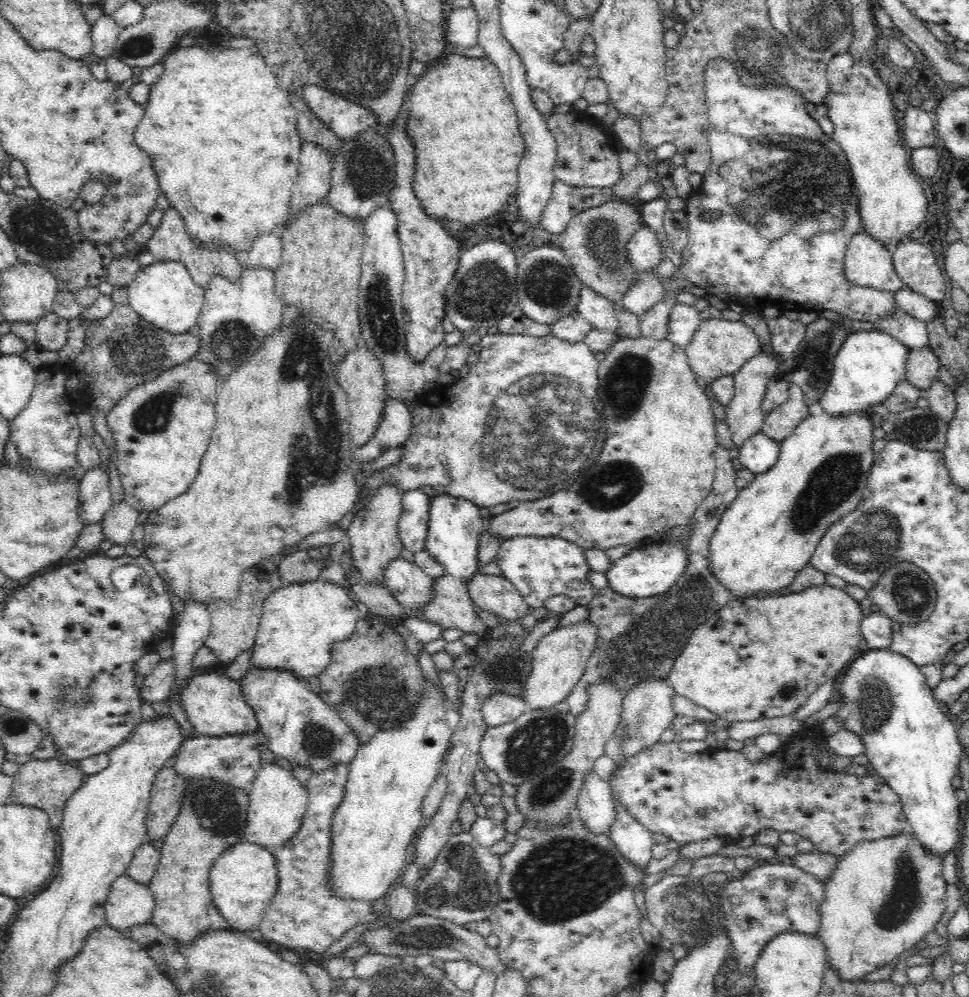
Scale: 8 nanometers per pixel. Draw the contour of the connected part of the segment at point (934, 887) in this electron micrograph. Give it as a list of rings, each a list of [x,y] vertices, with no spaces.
[[[906,832],[892,838],[860,842],[837,861],[832,876],[824,882],[821,923],[816,936],[827,950],[827,967],[834,968],[843,980],[863,980],[866,974],[890,965],[894,958],[925,939],[928,932],[940,927],[947,886],[942,878],[942,855],[924,850],[913,834]]]

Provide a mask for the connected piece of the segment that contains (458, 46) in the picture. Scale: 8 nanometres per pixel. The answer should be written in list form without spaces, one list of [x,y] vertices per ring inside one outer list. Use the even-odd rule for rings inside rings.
[[[472,5],[452,11],[446,20],[445,40],[451,52],[465,54],[478,44],[478,33],[477,12]]]

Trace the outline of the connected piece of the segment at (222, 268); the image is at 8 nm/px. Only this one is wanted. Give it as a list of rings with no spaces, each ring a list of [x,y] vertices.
[[[172,208],[163,213],[162,224],[160,224],[160,228],[155,230],[153,236],[149,239],[146,251],[150,252],[158,262],[180,261],[180,264],[187,268],[194,283],[199,285],[204,291],[208,290],[208,282],[212,280],[213,275],[226,277],[230,281],[237,281],[241,270],[244,268],[240,265],[240,261],[237,261],[232,255],[228,256],[220,251],[204,250],[201,243],[198,245],[198,242],[191,239],[187,234],[182,217]]]

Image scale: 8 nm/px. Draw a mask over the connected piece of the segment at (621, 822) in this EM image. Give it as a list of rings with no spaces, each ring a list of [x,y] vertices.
[[[614,800],[614,808],[617,809],[617,816],[613,828],[610,829],[612,845],[619,850],[620,856],[633,862],[637,868],[645,870],[653,859],[653,834],[636,821],[632,814],[628,814],[619,804],[619,800]]]

